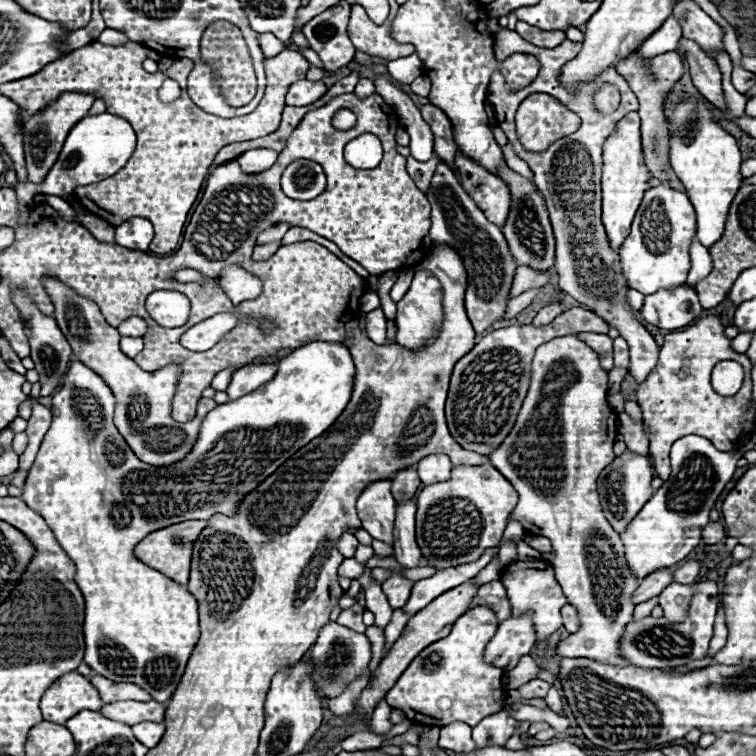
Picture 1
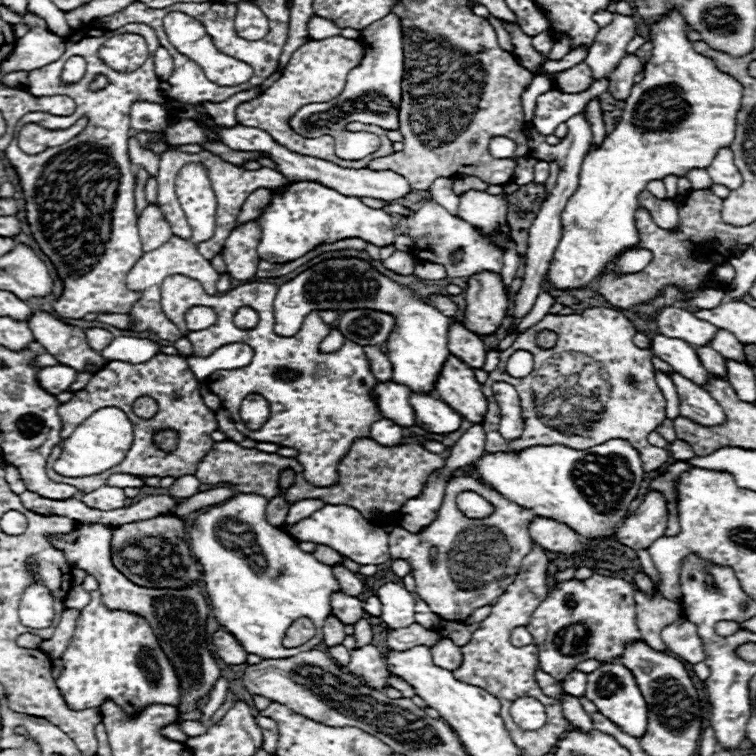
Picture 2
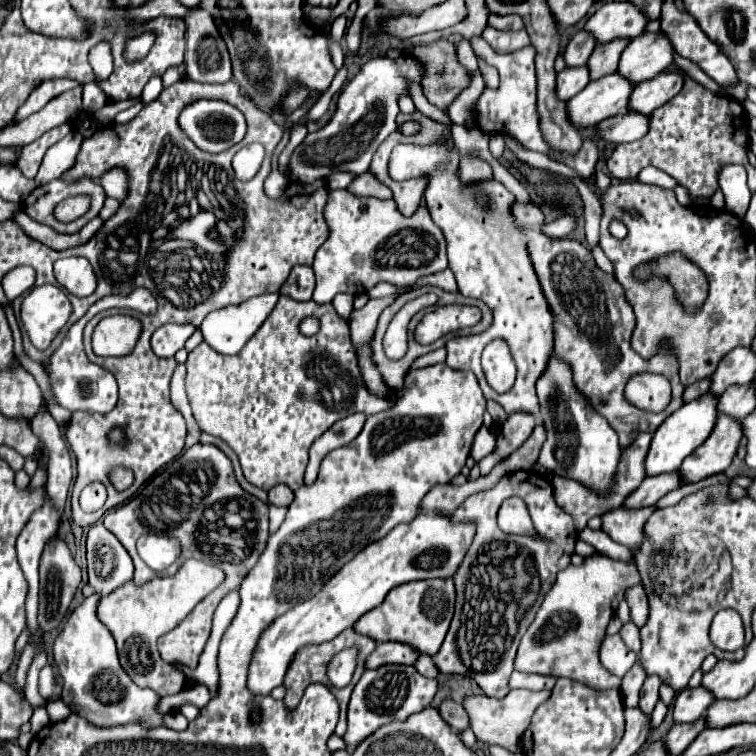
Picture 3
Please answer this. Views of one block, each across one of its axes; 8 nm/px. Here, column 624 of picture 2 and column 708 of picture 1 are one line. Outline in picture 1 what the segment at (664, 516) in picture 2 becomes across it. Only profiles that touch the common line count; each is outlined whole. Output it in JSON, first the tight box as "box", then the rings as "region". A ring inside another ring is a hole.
{"box":[702,520,726,544],"region":[[[710,520],[706,524],[706,528],[702,530],[702,542],[704,544],[718,544],[724,540],[724,536],[726,536],[726,530],[724,530],[724,524],[720,520],[716,520],[716,522]]]}

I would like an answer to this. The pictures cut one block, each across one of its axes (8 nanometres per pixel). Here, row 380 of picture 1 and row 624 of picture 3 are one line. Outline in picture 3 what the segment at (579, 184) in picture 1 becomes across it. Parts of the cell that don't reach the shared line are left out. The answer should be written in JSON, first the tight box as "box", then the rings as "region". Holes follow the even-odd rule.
{"box":[626,584,648,626],"region":[[[640,584],[632,586],[626,590],[626,602],[630,606],[630,614],[632,614],[632,622],[636,626],[644,626],[646,624],[646,618],[648,618],[648,598],[646,598],[646,592]]]}

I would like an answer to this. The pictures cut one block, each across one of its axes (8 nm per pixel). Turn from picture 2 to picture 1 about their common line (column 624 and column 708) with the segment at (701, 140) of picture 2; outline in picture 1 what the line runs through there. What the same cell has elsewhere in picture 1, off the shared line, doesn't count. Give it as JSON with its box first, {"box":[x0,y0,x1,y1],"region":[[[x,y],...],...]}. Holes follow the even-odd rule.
{"box":[668,98,742,248],"region":[[[686,98],[676,102],[668,112],[668,158],[676,176],[684,182],[690,202],[698,214],[698,234],[696,238],[710,248],[716,244],[724,232],[724,222],[728,206],[734,200],[742,176],[740,176],[740,150],[736,140],[714,120],[712,108],[706,104],[706,98]]]}

